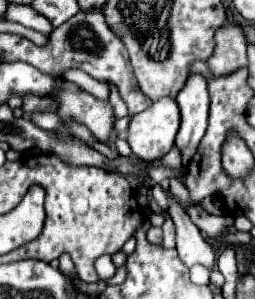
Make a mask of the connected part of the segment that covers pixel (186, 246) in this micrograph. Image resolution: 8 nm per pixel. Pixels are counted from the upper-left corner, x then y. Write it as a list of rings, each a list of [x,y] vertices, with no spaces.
[[[167,193],[167,203],[169,203],[167,213],[175,221],[175,227],[177,227],[177,253],[179,253],[179,259],[183,259],[185,265],[201,263],[211,271],[213,261],[215,261],[213,245],[207,243],[203,233],[193,225],[193,221],[185,213],[185,209],[179,205],[179,201],[171,193]]]

